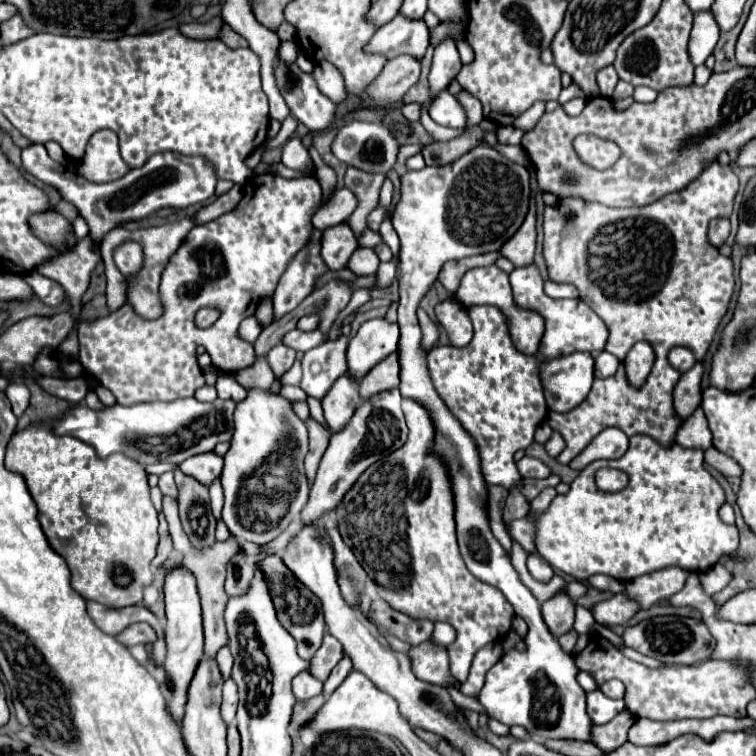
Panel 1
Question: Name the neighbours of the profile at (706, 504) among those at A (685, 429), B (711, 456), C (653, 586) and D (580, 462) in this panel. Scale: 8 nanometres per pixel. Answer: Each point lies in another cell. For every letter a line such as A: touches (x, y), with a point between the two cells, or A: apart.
A: touches (689, 447)
B: touches (704, 460)
C: touches (662, 568)
D: touches (607, 458)

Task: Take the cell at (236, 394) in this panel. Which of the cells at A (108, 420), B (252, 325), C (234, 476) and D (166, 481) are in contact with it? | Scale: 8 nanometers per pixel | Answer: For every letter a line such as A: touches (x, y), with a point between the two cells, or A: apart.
A: touches (226, 398)
B: apart
C: touches (245, 397)
D: apart

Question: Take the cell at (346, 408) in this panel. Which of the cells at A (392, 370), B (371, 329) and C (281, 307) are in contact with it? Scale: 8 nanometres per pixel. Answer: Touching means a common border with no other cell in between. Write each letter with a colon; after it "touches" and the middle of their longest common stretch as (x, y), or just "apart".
A: touches (358, 390)
B: touches (350, 376)
C: apart

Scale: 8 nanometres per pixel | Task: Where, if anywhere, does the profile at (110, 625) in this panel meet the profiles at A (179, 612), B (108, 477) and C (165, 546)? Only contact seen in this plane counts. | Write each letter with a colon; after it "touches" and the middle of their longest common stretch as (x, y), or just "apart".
A: touches (164, 632)
B: touches (113, 607)
C: apart

